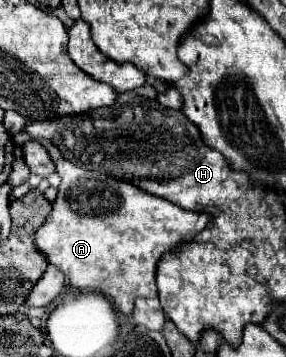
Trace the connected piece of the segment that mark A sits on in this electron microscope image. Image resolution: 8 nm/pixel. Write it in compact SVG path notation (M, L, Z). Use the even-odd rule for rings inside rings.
M66 159L54 161L62 183L58 187L58 197L52 205L52 213L46 217L42 227L36 231L36 247L48 255L48 261L64 271L68 285L78 289L98 289L104 293L120 313L128 315L134 309L138 297L158 297L156 289L156 265L162 255L178 251L186 241L190 243L198 231L202 231L210 215L198 211L186 211L168 199L154 197L134 183L124 179L114 179L110 175L84 171Z

